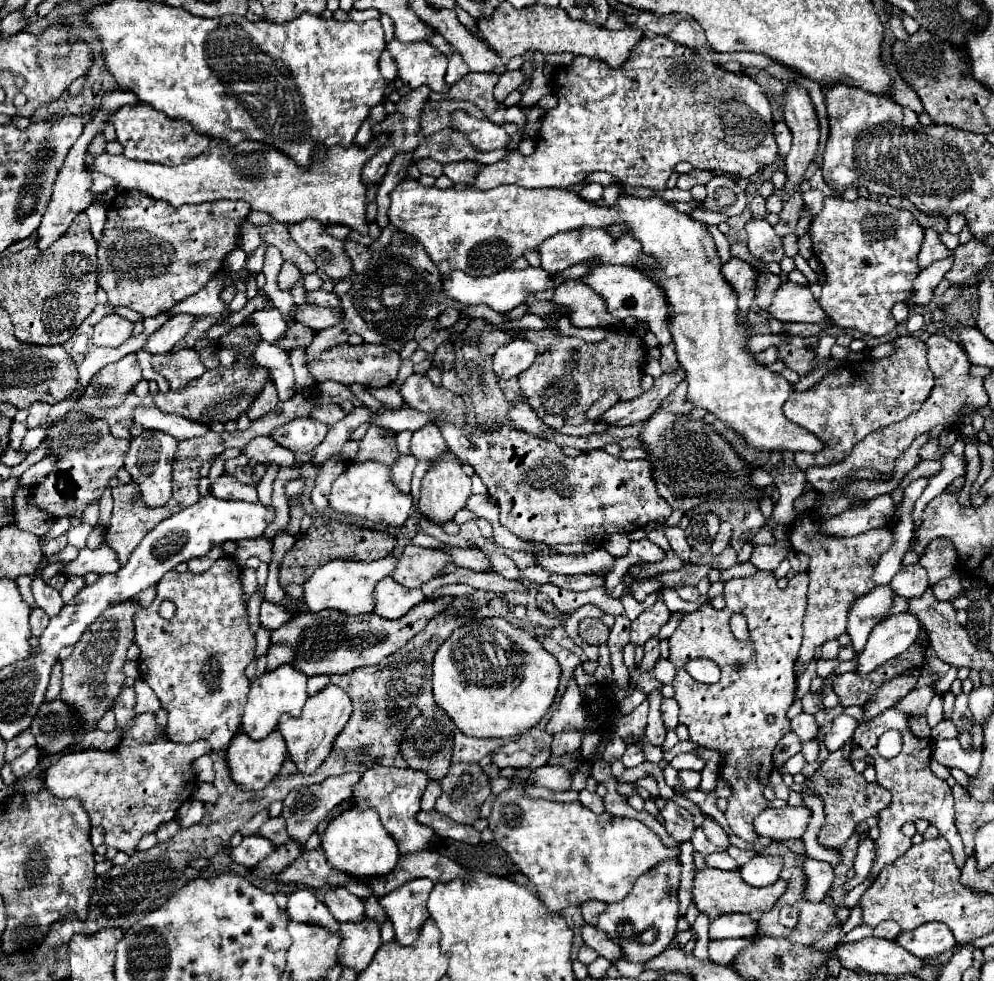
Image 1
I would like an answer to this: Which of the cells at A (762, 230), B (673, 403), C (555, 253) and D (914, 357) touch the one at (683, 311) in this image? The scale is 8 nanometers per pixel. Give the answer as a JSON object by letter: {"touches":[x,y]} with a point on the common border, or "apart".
{"A":"apart","B":{"touches":[686,394]},"C":{"touches":[642,251]},"D":{"touches":[803,427]}}

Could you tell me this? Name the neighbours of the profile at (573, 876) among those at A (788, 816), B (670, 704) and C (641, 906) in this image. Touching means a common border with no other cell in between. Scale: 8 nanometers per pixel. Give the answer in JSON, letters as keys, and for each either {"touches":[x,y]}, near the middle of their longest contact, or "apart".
{"A":"apart","B":"apart","C":{"touches":[639,876]}}

